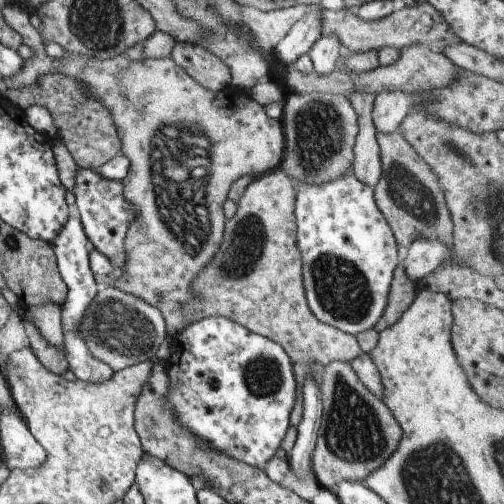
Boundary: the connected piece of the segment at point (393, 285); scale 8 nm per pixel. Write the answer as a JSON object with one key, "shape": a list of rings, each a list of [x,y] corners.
{"shape":[[[396,244],[398,262],[392,275],[386,306],[381,317],[371,327],[377,333],[394,324],[399,316],[402,316],[404,311],[411,305],[411,302],[414,302],[416,292],[419,290],[418,284],[411,281],[404,274],[402,261],[405,252],[405,247]]]}

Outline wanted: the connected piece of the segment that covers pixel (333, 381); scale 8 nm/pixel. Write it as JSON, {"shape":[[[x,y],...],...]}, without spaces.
{"shape":[[[332,361],[319,368],[318,388],[322,399],[322,414],[316,442],[310,457],[319,486],[334,492],[340,481],[362,482],[393,455],[402,431],[381,398],[375,397],[358,379],[349,363]]]}

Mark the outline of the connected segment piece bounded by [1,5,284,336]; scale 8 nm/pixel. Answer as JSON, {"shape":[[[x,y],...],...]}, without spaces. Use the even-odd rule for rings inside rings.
{"shape":[[[7,5],[6,7],[1,8],[1,10],[2,20],[11,28],[11,31],[20,35],[20,40],[23,45],[28,46],[29,49],[35,51],[35,56],[33,56],[33,58],[24,60],[23,69],[19,73],[16,73],[10,78],[3,78],[3,88],[9,91],[12,89],[21,89],[23,87],[30,86],[31,83],[36,82],[43,76],[59,72],[61,75],[66,75],[67,77],[78,81],[84,86],[86,92],[93,99],[96,99],[103,107],[106,107],[106,110],[109,112],[120,143],[119,154],[125,156],[128,161],[126,176],[119,181],[122,185],[122,198],[126,199],[126,202],[136,213],[134,215],[134,221],[132,221],[126,229],[126,234],[123,238],[123,253],[126,255],[126,261],[124,262],[124,267],[120,270],[120,276],[117,278],[120,284],[120,292],[132,295],[134,298],[140,299],[148,306],[157,309],[163,318],[166,333],[169,336],[173,336],[173,334],[178,331],[187,329],[188,326],[193,323],[187,323],[182,318],[182,315],[180,314],[180,305],[192,297],[192,295],[188,294],[190,282],[193,281],[194,277],[206,266],[206,263],[211,261],[215,252],[219,250],[225,222],[222,205],[226,200],[231,184],[235,180],[246,175],[251,175],[255,178],[271,173],[274,169],[277,169],[282,162],[282,157],[284,156],[284,137],[281,130],[282,126],[280,120],[267,118],[267,114],[265,114],[263,107],[249,98],[249,95],[245,94],[245,92],[237,88],[227,86],[218,92],[212,92],[202,88],[197,82],[195,82],[195,80],[192,80],[181,67],[175,65],[170,57],[163,59],[131,61],[126,58],[125,54],[121,54],[116,55],[111,59],[101,61],[74,53],[67,53],[62,59],[49,58],[44,53],[45,46],[39,39],[37,30],[29,24],[29,14],[25,12],[25,9],[23,10],[15,6]],[[191,138],[197,138],[197,140],[199,140],[199,138],[203,138],[201,146],[199,146],[199,144],[197,144],[197,146],[193,146],[193,144],[191,144]]]}

